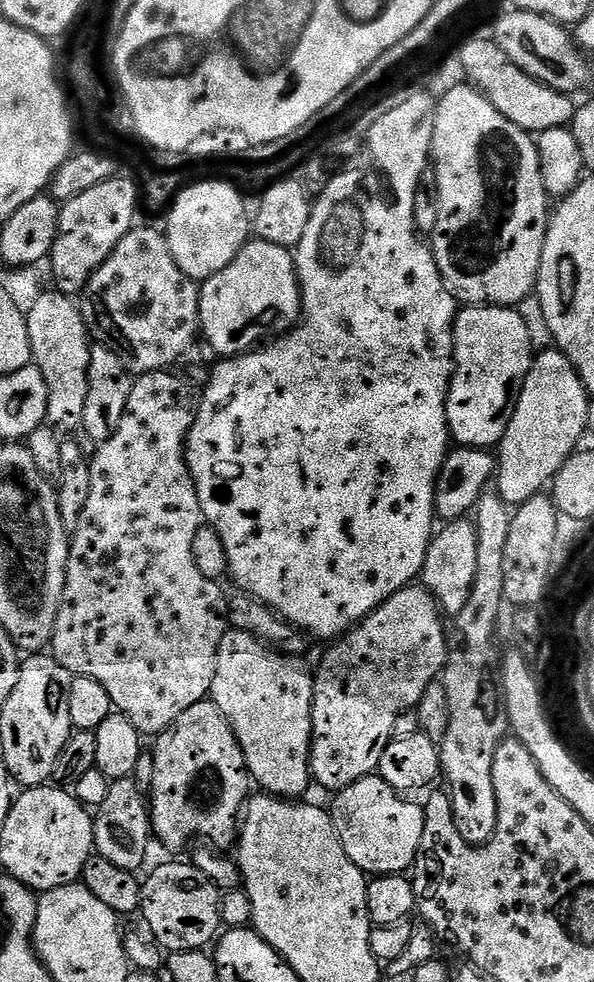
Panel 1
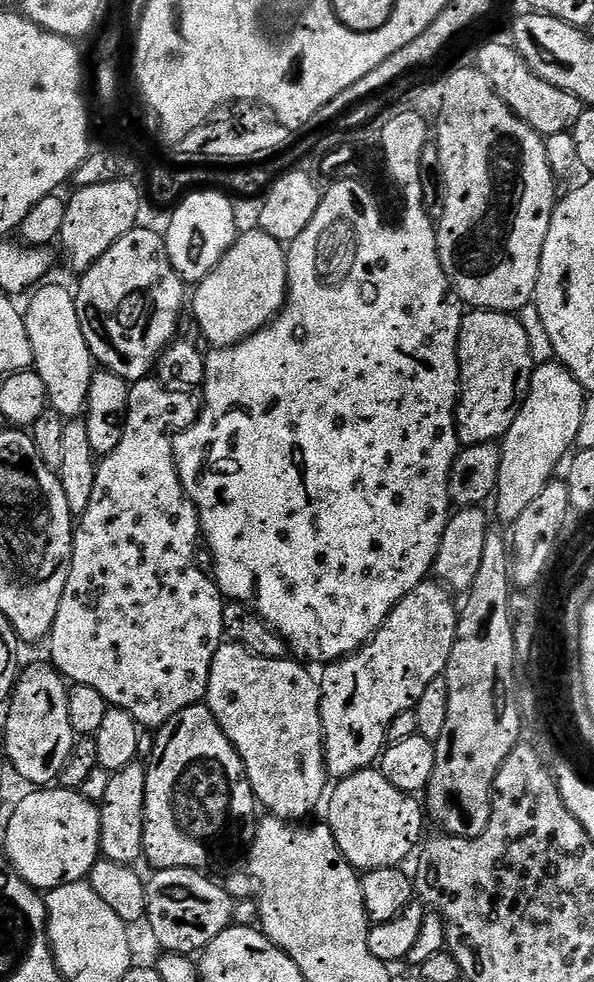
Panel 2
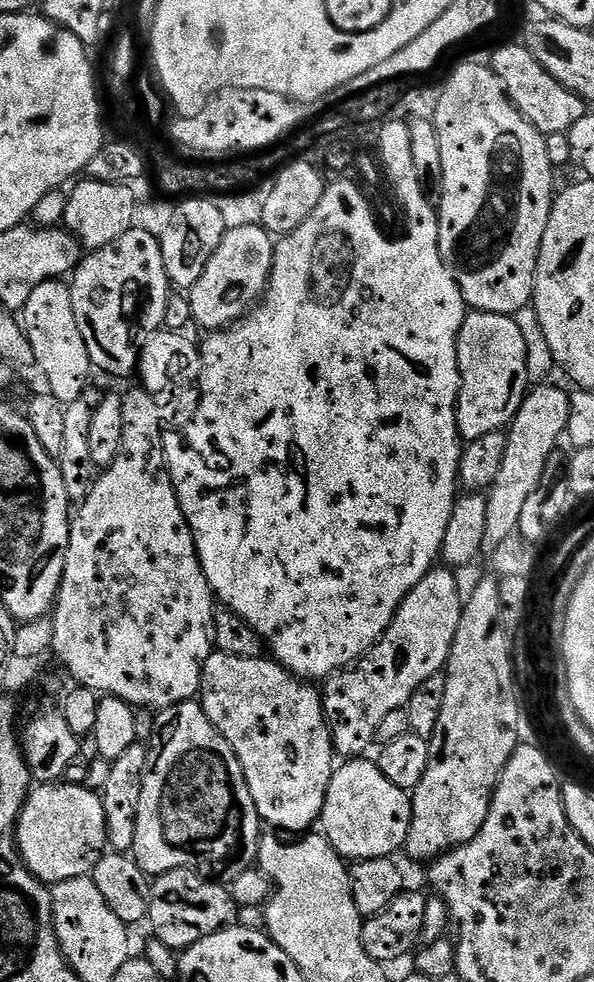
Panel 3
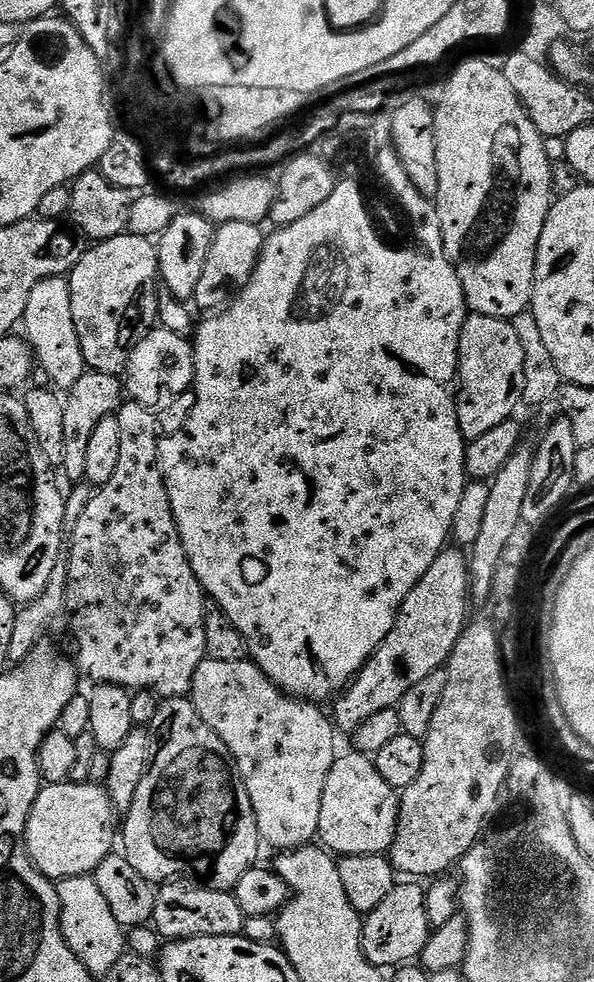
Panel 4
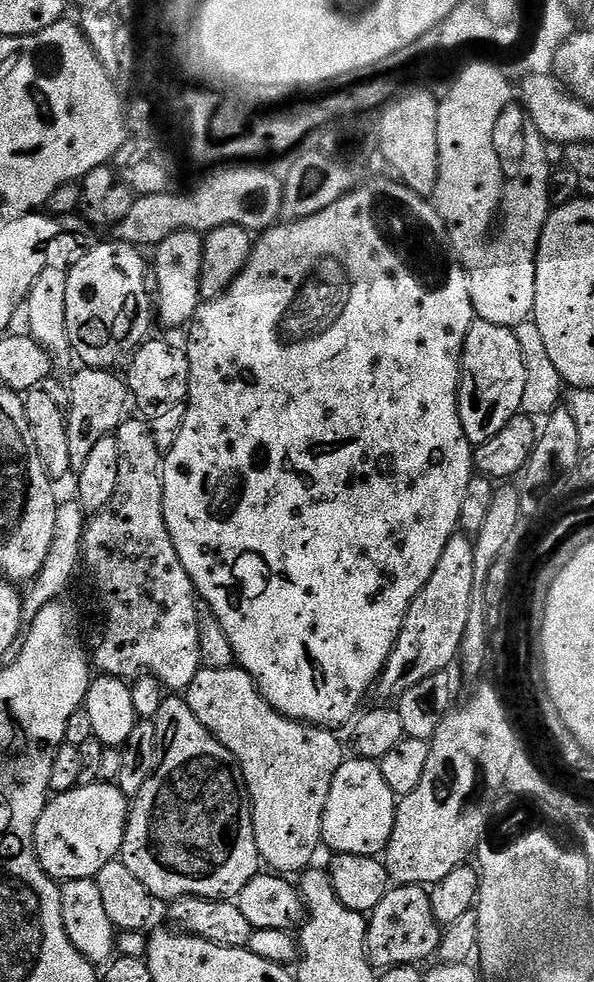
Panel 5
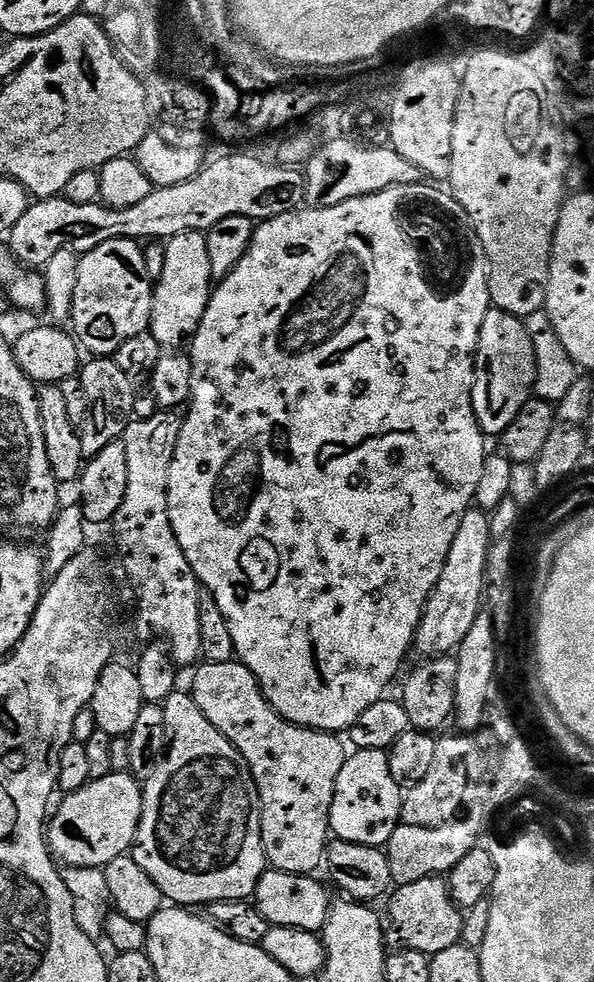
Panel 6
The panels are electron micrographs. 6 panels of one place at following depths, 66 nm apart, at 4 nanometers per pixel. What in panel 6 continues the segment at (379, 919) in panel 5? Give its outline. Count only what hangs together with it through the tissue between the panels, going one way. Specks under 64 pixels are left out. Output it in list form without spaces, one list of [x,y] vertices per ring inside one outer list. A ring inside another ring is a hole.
[[[431,876],[418,882],[401,884],[391,893],[388,902],[386,928],[390,933],[391,943],[393,940],[397,949],[418,950],[431,958],[442,950],[450,950],[450,946],[461,943],[465,935],[466,916],[453,902],[447,879]]]

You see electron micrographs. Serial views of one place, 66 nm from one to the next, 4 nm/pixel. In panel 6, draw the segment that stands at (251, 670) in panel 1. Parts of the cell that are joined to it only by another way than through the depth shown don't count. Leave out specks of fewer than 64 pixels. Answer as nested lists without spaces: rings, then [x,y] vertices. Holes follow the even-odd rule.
[[[201,663],[192,676],[190,694],[210,718],[210,722],[238,750],[246,765],[247,775],[254,785],[254,796],[258,801],[258,823],[264,847],[265,861],[277,872],[289,872],[299,876],[313,875],[316,867],[323,865],[330,843],[330,806],[334,802],[334,786],[346,759],[344,744],[339,735],[330,732],[315,732],[313,728],[300,728],[284,720],[268,705],[256,675],[246,665]]]

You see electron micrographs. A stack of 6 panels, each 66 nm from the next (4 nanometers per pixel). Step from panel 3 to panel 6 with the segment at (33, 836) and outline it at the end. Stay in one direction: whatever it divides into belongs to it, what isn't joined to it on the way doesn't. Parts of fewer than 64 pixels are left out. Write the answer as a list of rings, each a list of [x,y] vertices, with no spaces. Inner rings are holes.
[[[113,770],[104,778],[89,780],[78,791],[67,793],[60,805],[55,805],[46,828],[46,841],[61,865],[104,869],[131,849],[142,814],[144,789],[141,781],[124,772]]]

